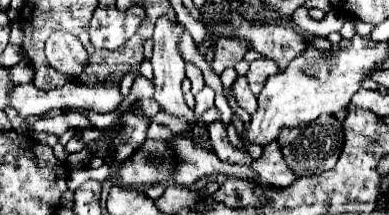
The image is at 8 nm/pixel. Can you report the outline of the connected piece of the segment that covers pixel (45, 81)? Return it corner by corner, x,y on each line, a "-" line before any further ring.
36,68
36,76
34,76
34,86
40,90
50,90
50,88
58,88
72,82
72,78
64,78
64,74
60,74
58,70
46,70
46,68

